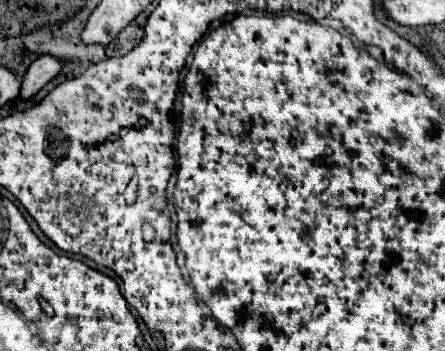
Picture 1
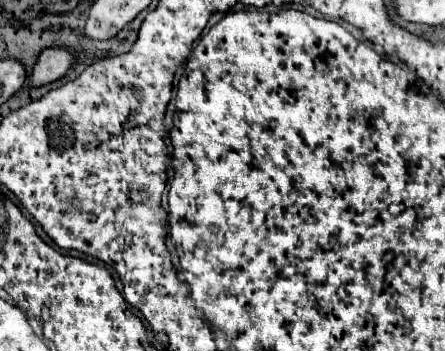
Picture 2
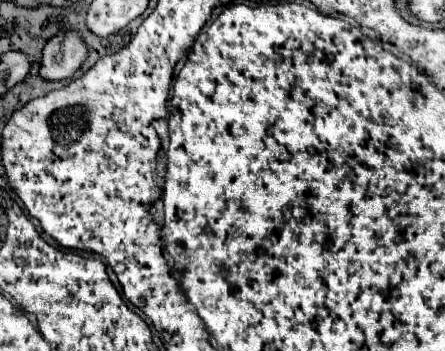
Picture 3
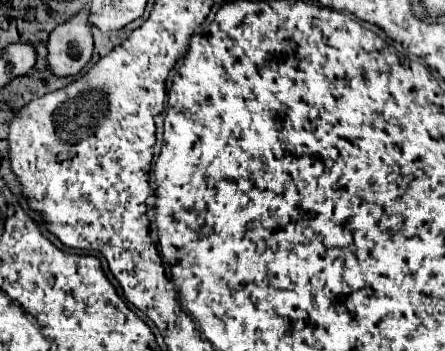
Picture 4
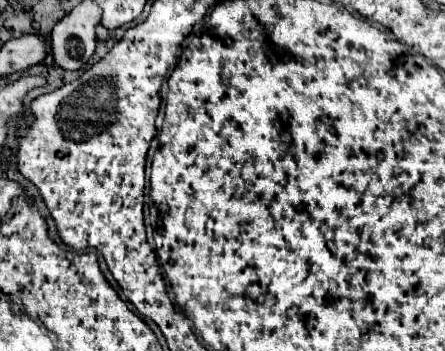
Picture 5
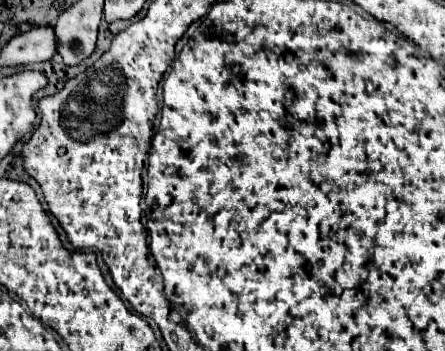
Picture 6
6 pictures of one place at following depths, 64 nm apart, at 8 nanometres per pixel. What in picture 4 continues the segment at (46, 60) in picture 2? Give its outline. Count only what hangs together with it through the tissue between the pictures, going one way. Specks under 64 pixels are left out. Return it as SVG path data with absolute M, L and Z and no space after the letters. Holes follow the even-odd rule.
M88 8L76 14L70 22L58 26L48 38L48 70L54 76L74 76L92 58L92 36L90 36Z

